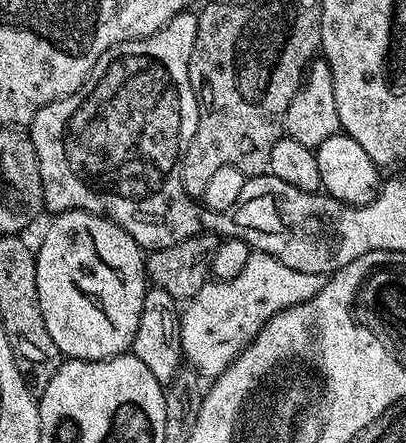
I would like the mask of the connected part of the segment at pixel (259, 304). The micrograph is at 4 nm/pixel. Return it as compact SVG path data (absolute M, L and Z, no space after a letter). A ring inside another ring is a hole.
M252 252L246 266L238 275L224 281L209 280L194 297L187 299L180 315L180 349L183 361L195 370L201 379L215 378L219 371L225 370L256 339L258 332L273 316L291 306L311 302L312 297L324 287L325 281L325 275L298 272L282 264L274 256Z

